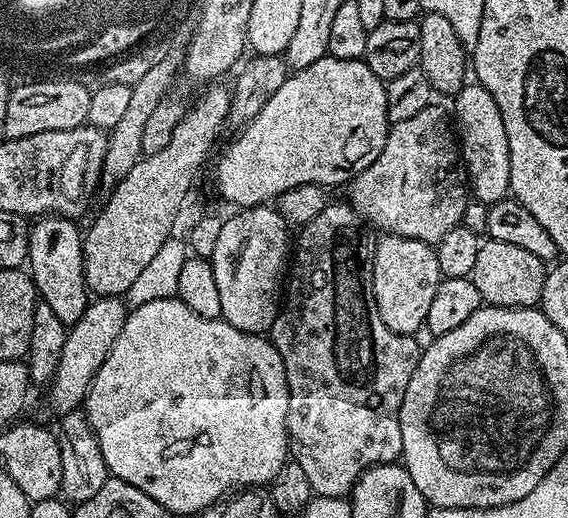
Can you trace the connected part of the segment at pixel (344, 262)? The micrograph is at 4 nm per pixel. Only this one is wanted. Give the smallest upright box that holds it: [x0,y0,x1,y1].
[269,201,421,498]

